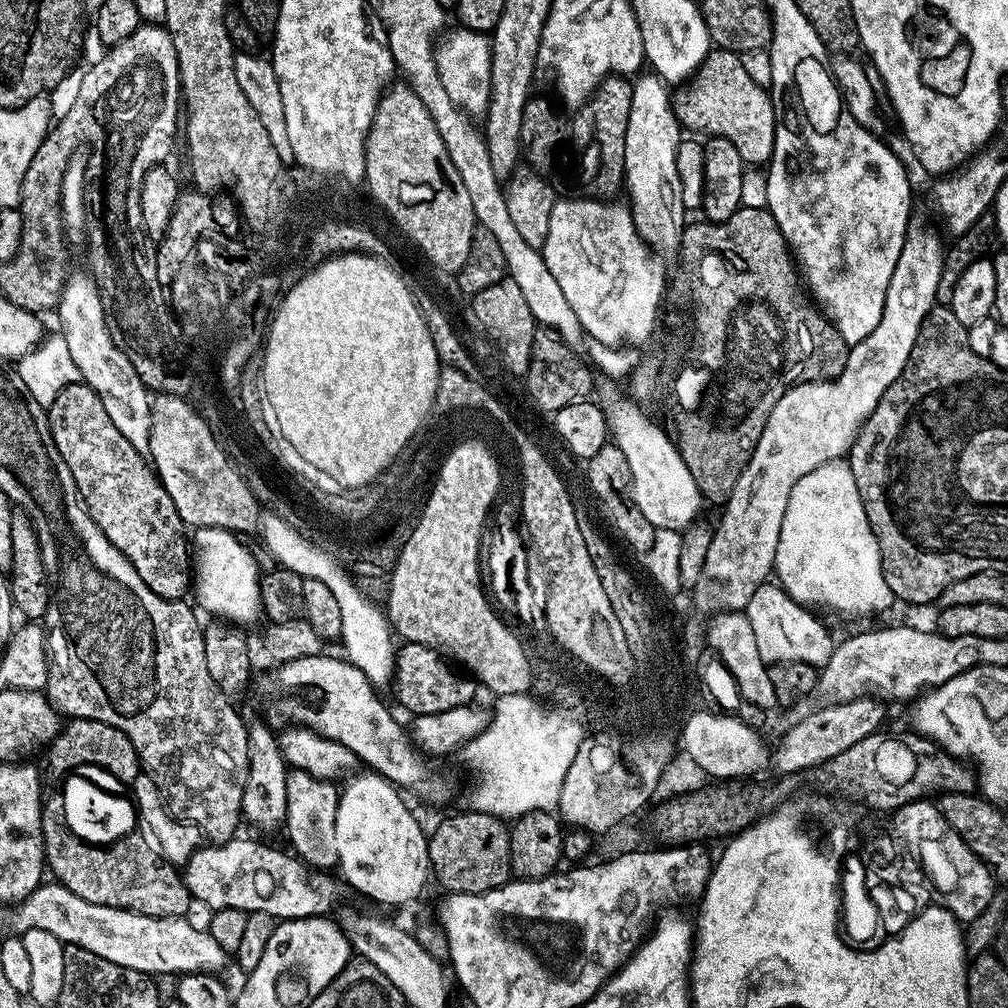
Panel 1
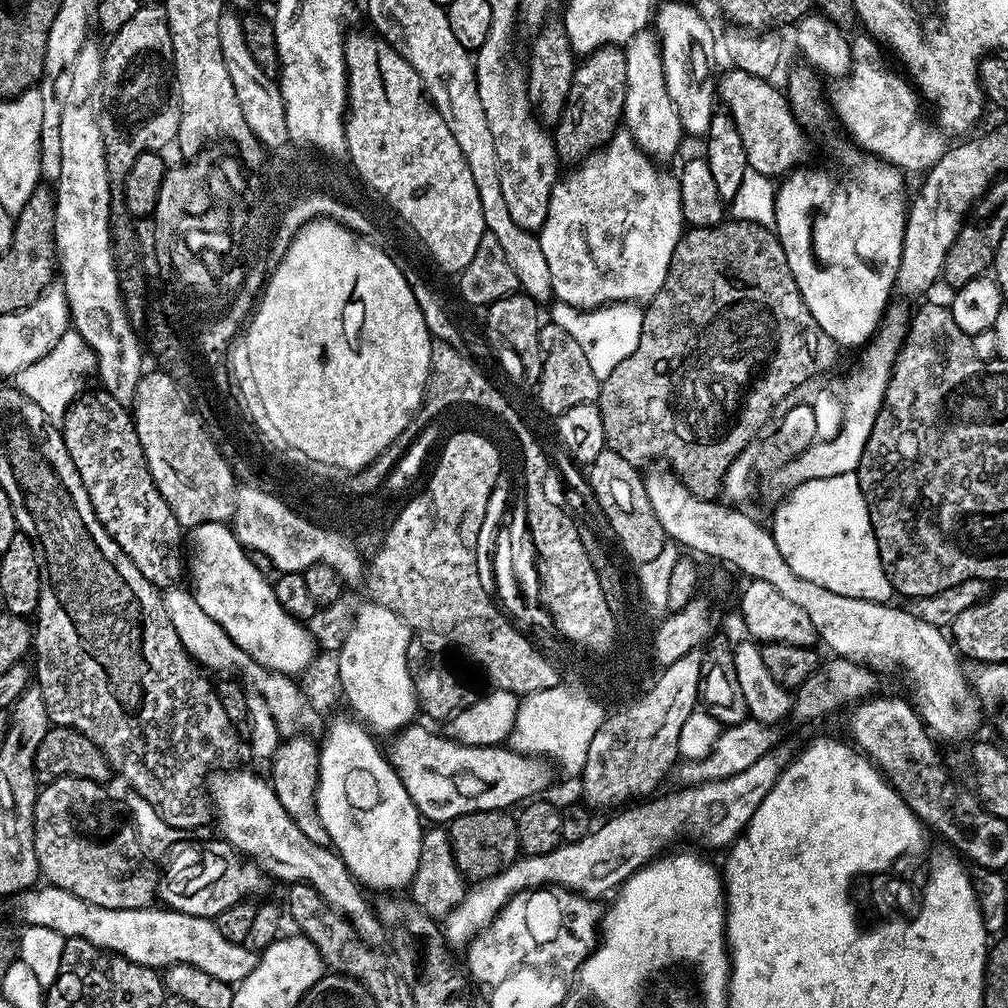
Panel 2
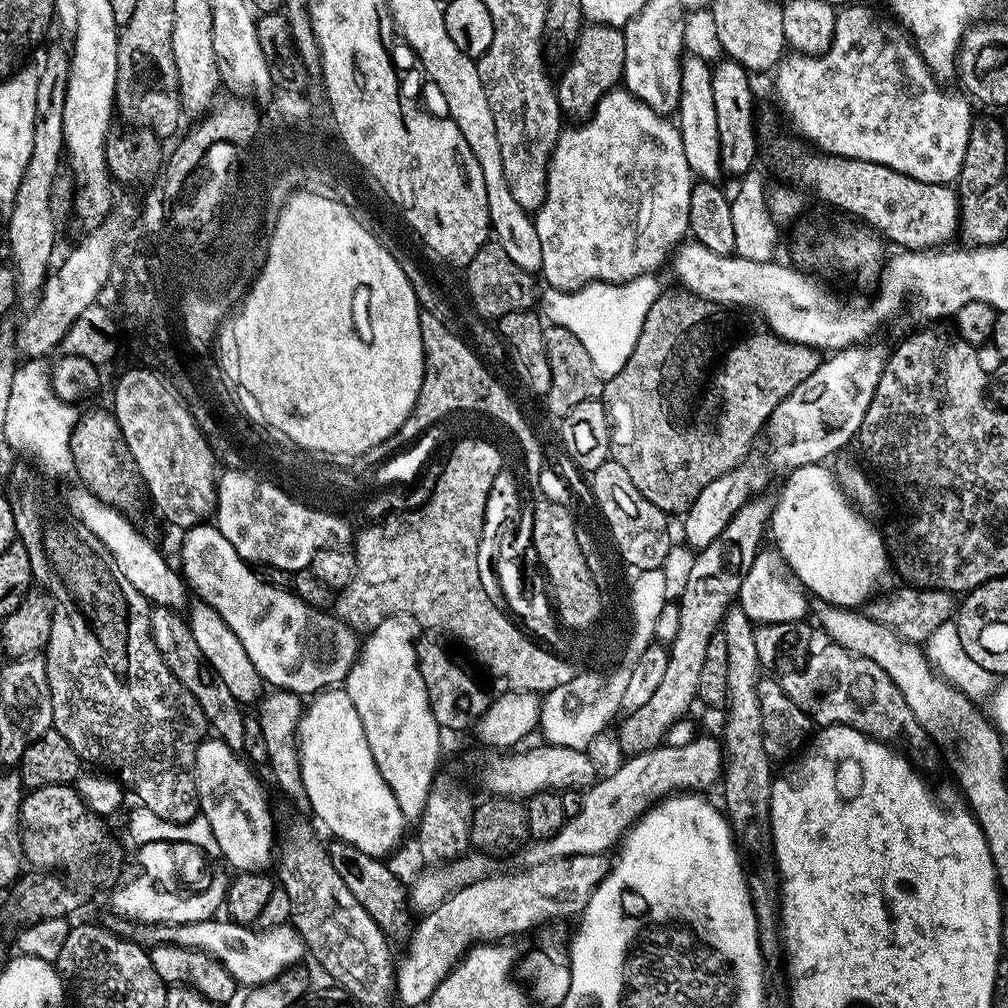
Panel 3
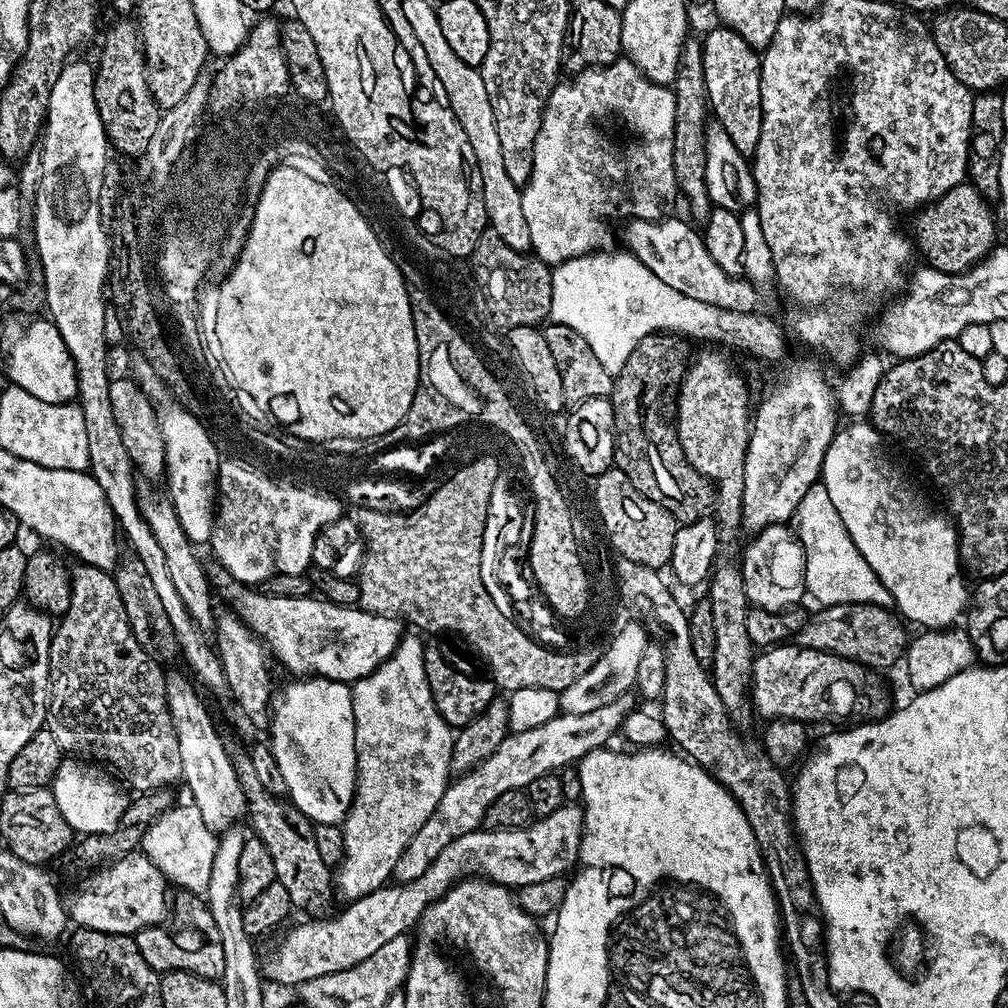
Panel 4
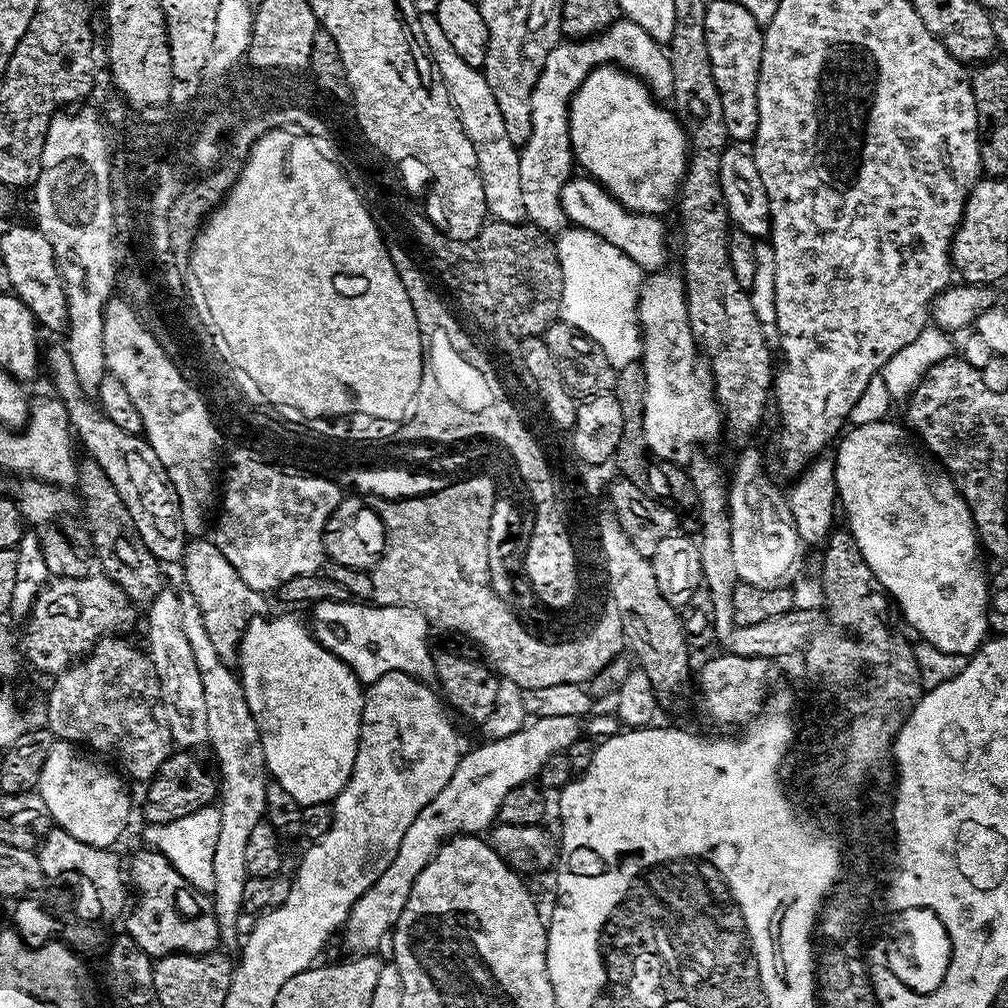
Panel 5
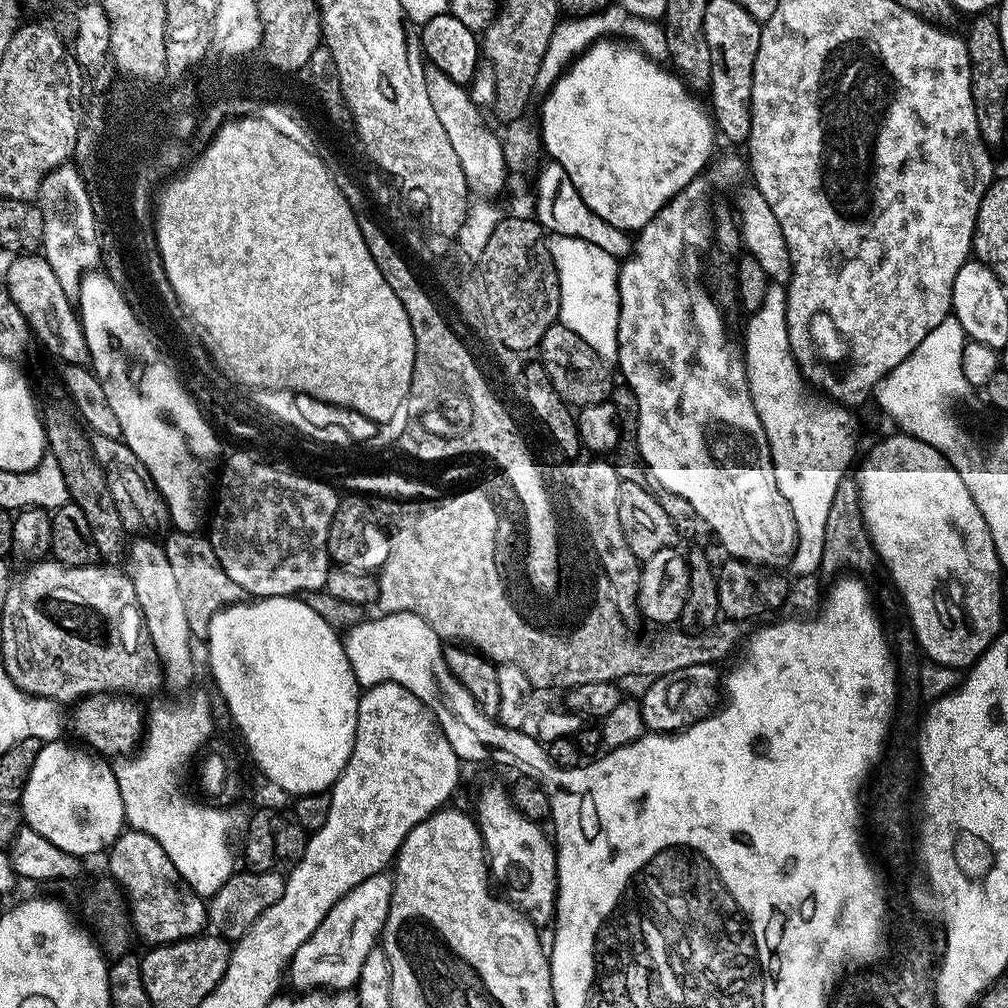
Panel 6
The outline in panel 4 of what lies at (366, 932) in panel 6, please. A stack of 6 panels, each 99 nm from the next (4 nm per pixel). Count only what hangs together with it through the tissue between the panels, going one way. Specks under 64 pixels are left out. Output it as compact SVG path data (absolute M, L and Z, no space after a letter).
M631 692L626 695L619 695L613 703L600 706L597 710L592 710L588 714L581 716L561 714L555 716L550 722L546 722L546 726L537 726L535 730L515 732L508 735L502 742L502 746L498 746L498 750L494 754L490 754L490 758L486 758L486 762L480 764L477 768L471 768L469 772L457 775L455 780L449 783L448 789L442 794L442 798L434 810L434 814L430 814L430 818L426 818L426 822L422 822L420 829L410 838L402 858L398 858L394 873L395 879L401 884L409 884L412 880L422 878L422 874L426 874L426 870L432 865L434 858L438 858L438 854L442 854L442 850L446 850L446 846L450 846L450 842L454 838L462 838L462 834L470 834L483 825L486 810L494 801L502 798L502 794L506 794L506 790L527 789L528 784L534 782L534 778L542 778L555 773L560 770L556 768L564 768L567 764L575 765L594 749L605 747L610 742L608 740L619 733L620 726L626 716L637 709L637 706L637 695Z

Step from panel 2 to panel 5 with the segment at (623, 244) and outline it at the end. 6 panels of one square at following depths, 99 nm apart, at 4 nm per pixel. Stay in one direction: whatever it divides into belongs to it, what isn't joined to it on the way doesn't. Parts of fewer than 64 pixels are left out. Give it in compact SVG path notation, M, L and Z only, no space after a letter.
M618 18L605 32L600 32L597 36L575 42L561 42L554 50L550 50L546 66L530 98L530 136L519 149L524 214L545 234L559 233L566 224L560 206L560 191L574 172L572 143L568 138L568 105L572 103L572 96L582 86L584 79L601 66L615 66L637 76L657 101L668 102L672 99L674 74L670 70L668 53L646 34L646 30L642 30L634 22Z

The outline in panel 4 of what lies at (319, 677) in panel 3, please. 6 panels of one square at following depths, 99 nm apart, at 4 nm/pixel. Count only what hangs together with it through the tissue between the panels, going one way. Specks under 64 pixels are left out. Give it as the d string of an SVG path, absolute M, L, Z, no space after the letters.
M217 567L215 571L211 583L232 603L231 611L260 637L271 655L273 652L290 671L297 672L297 677L315 674L325 680L355 682L386 662L400 644L402 624L397 617L379 616L359 606L343 608L315 595L263 596L255 587L240 584L226 569Z

